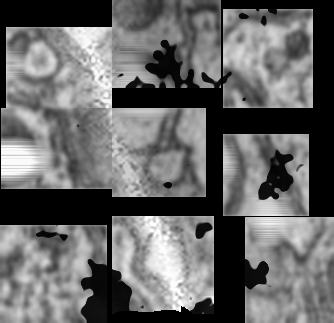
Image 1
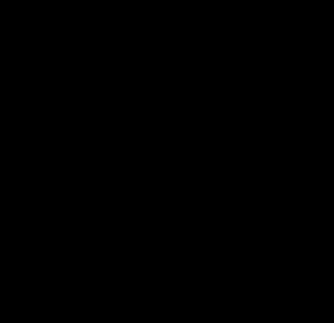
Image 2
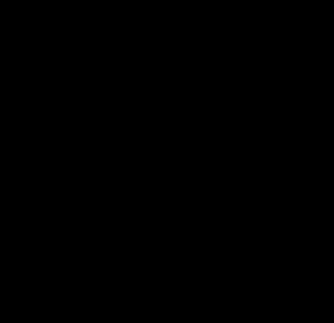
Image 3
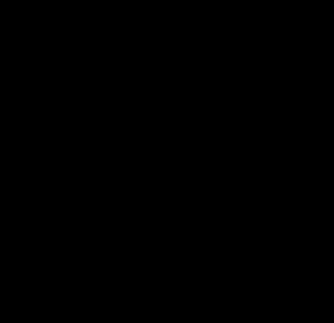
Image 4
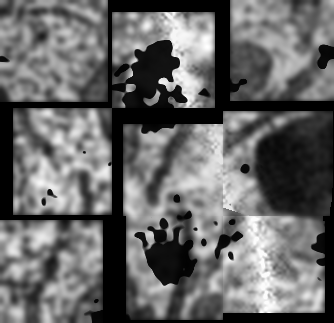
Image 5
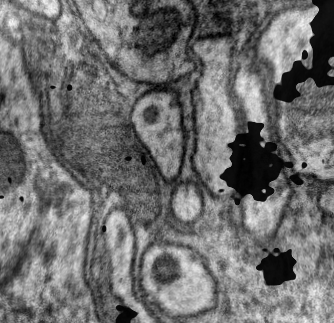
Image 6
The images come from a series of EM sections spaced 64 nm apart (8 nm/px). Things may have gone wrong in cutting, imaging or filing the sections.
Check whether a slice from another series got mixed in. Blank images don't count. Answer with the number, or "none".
5

